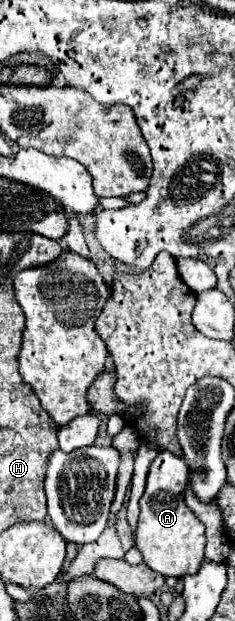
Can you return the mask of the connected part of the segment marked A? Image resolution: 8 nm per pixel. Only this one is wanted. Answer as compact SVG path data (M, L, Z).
M161 452L147 474L147 488L141 496L141 516L135 532L137 548L143 554L143 562L163 576L187 576L197 572L203 562L205 552L205 526L203 522L185 506L183 490L187 486L187 464L171 456L171 452Z

